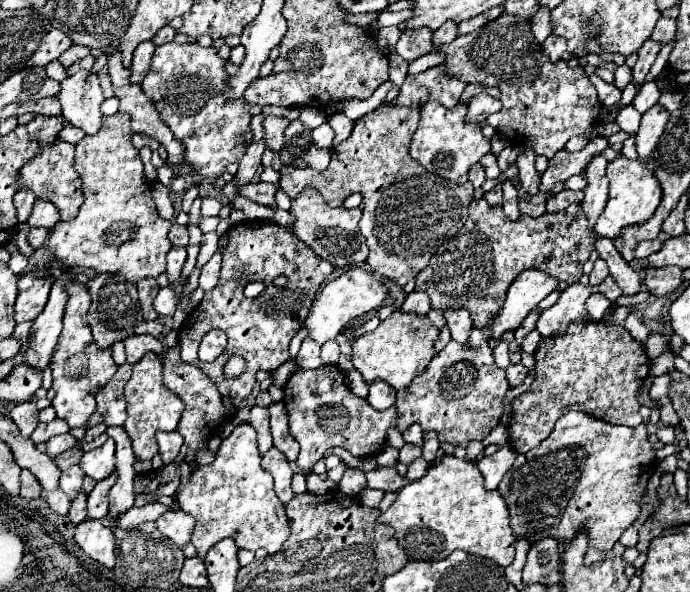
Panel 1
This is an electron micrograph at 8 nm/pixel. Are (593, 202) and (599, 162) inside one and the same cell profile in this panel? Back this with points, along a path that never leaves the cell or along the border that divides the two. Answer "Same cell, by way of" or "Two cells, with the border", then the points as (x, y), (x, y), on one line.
Same cell, by way of (595, 190)

